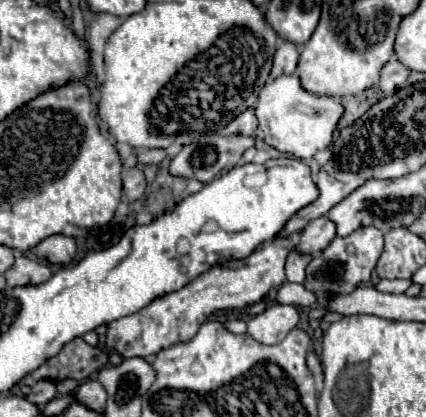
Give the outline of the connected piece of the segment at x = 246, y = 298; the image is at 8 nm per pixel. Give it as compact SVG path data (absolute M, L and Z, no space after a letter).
M276 238L266 244L262 244L258 250L254 250L248 258L242 260L230 260L222 266L212 266L208 272L200 274L196 280L192 280L188 286L180 288L178 292L164 294L162 298L156 298L148 306L144 306L140 312L124 316L120 320L114 320L108 324L106 332L106 348L120 352L124 358L148 358L152 354L158 354L160 348L170 348L180 342L190 342L198 328L208 320L212 312L218 310L240 310L244 306L256 304L264 300L264 296L286 282L284 264L288 252L294 248L294 244L288 242L288 238Z

